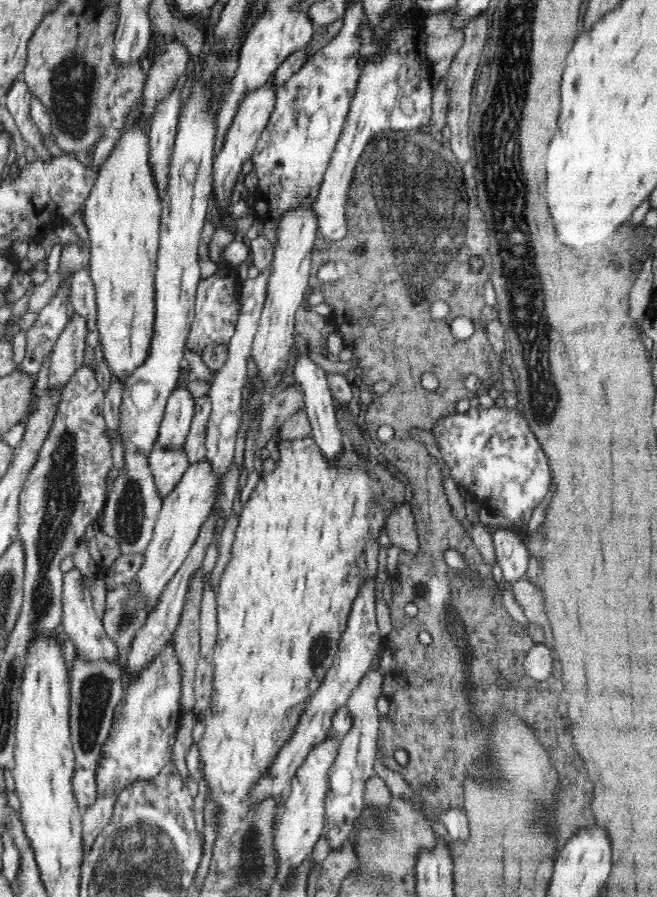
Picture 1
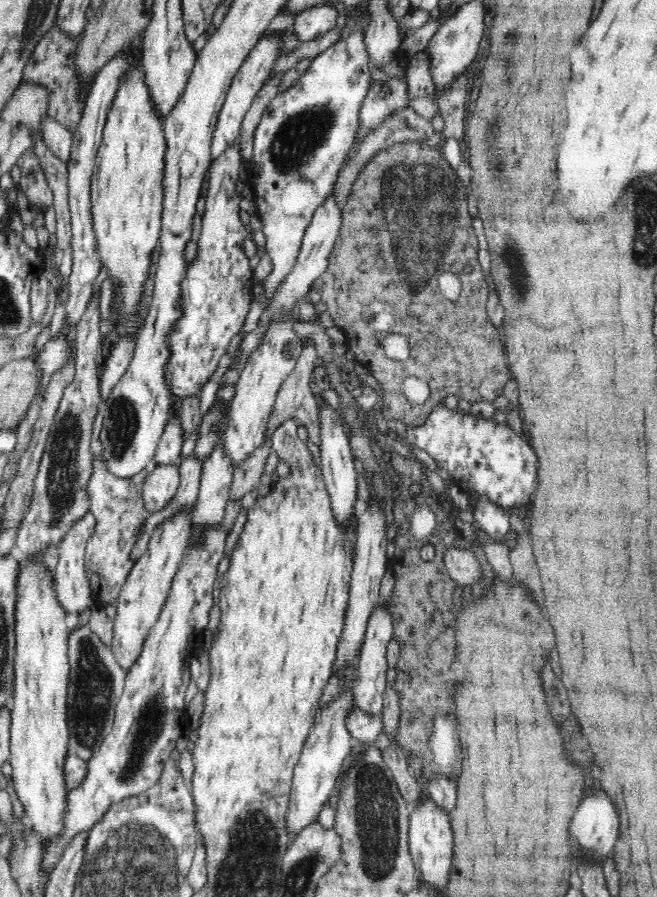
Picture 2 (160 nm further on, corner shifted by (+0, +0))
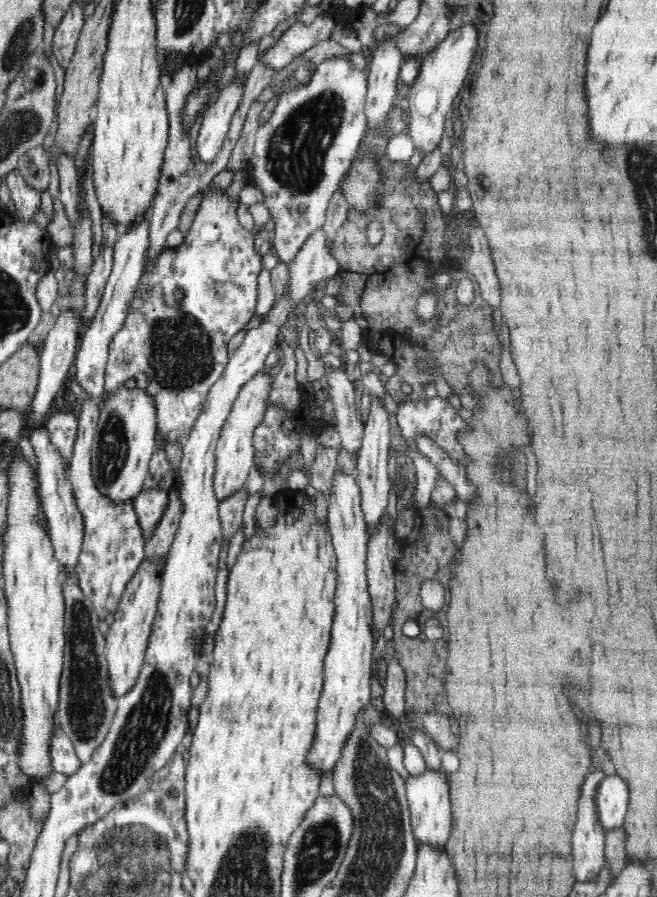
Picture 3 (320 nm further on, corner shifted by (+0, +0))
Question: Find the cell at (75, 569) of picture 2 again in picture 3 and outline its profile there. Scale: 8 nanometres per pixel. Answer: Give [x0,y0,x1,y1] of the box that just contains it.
[29,428,84,570]

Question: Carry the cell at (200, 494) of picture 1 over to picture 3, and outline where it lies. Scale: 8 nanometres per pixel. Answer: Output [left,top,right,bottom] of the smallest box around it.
[105,560,165,698]

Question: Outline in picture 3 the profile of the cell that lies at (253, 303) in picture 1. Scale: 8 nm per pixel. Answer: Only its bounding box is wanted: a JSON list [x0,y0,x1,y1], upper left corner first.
[248,57,367,264]

